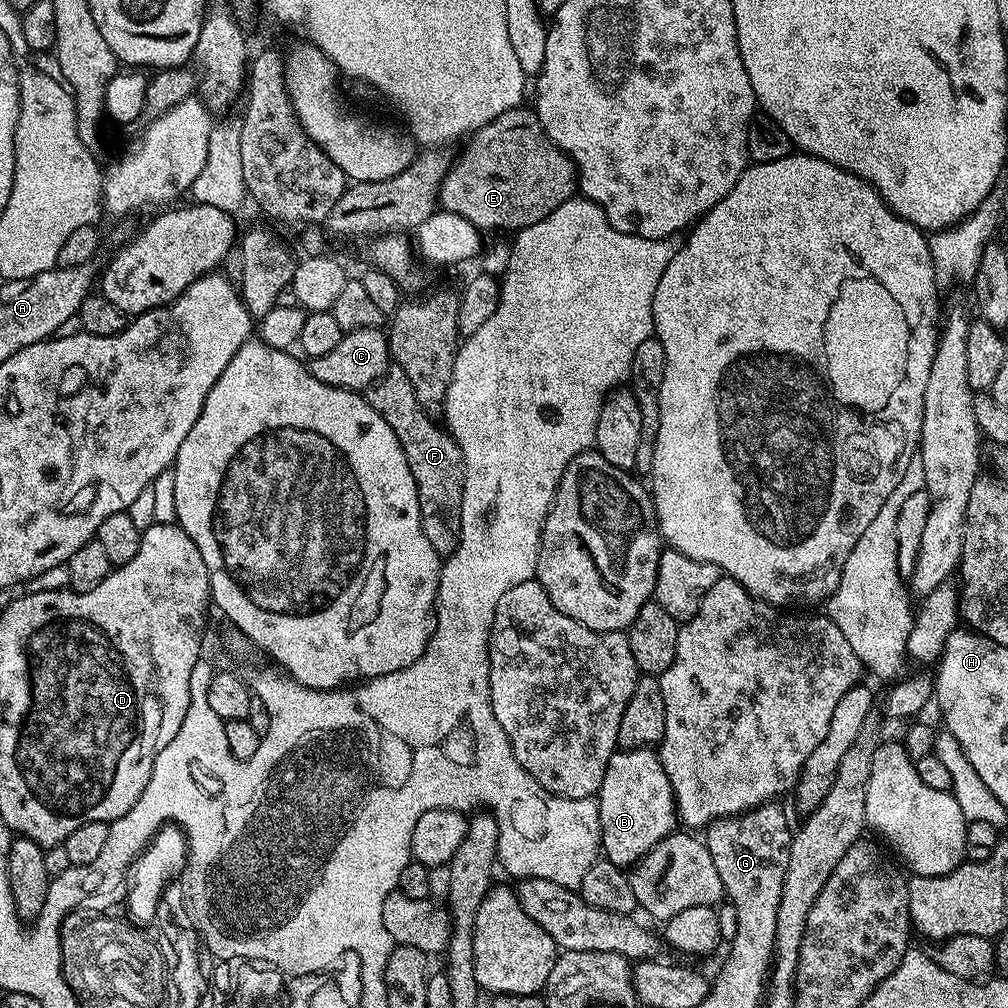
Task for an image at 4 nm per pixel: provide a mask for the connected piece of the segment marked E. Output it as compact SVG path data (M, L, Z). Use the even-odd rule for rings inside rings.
M514 106L506 110L506 114L498 114L494 122L482 126L477 132L471 133L464 153L453 159L446 178L440 187L439 207L445 212L453 212L465 216L476 228L509 228L512 234L526 226L534 226L534 222L542 222L562 202L573 199L578 192L576 166L569 156L558 146L550 142L544 132L540 119L531 107Z

